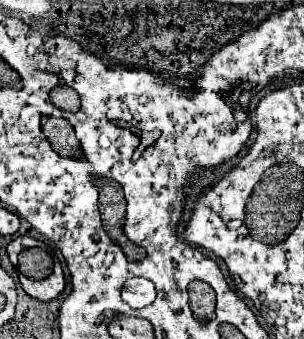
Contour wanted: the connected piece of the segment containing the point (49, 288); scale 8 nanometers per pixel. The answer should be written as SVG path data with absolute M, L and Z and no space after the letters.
M53 255L53 269L52 275L48 275L46 279L28 279L26 275L18 275L20 277L20 283L22 283L22 289L34 297L34 299L40 299L40 301L52 301L56 299L62 291L64 291L64 273L62 273L62 267L60 267L60 261Z

